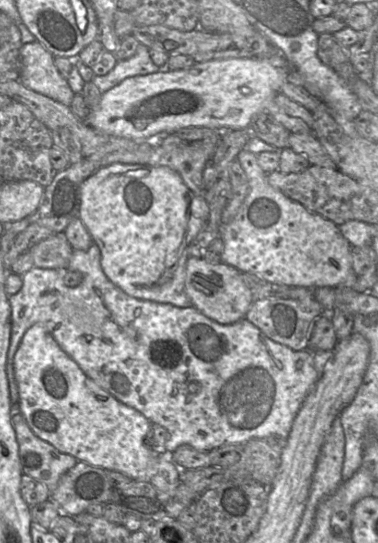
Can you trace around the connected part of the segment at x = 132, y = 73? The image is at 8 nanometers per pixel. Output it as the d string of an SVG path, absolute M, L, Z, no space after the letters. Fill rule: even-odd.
M140 43L136 53L127 60L118 61L110 73L104 76L95 75L94 84L105 93L127 78L159 72L161 68L154 64L149 53L149 48Z

